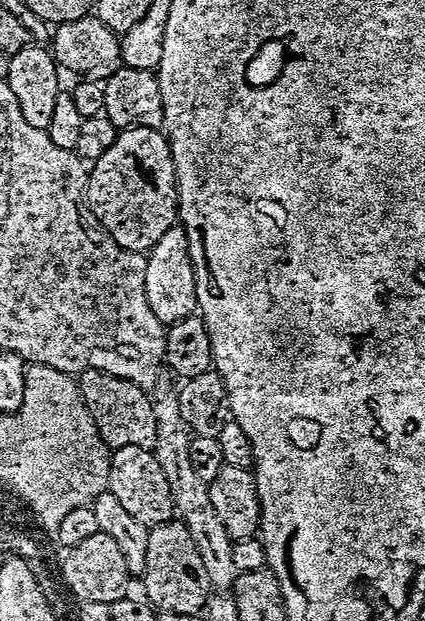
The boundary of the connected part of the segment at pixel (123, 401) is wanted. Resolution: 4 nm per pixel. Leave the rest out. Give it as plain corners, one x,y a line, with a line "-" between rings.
91,369
80,372
78,382
82,401
90,417
94,417
94,425
108,448
115,449
128,445
149,449
154,447
156,418
149,392
128,379

